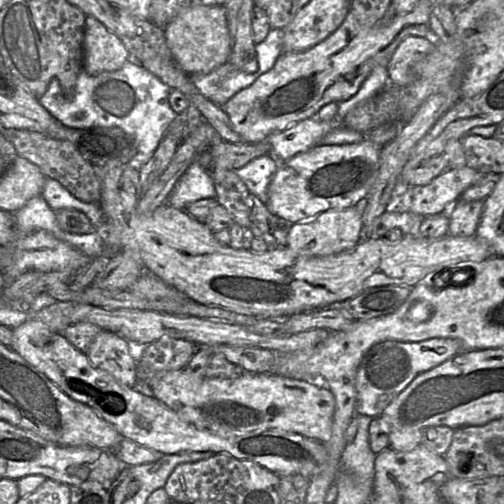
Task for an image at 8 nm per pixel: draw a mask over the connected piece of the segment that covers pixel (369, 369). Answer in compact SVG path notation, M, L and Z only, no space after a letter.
M431 338L419 342L385 340L374 344L363 356L357 370L355 414L372 418L380 416L418 374L438 366L463 351L465 349L462 343L451 338Z

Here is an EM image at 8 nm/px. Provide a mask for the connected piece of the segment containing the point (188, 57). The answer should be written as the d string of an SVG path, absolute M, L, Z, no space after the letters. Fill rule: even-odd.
M197 5L183 9L167 25L165 33L174 61L188 75L207 74L228 62L232 40L224 6Z

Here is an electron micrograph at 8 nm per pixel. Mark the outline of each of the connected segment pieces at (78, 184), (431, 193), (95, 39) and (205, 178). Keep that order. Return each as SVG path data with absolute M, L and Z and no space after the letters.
M9 128L3 129L3 133L14 145L18 156L38 166L46 177L58 181L75 198L85 203L99 202L102 180L95 173L95 165L85 160L72 143L30 130Z
M468 165L461 168L447 169L427 185L413 185L400 182L394 189L394 196L389 201L386 211L408 212L423 217L436 215L447 211L469 187L488 179L496 179L495 176L487 176Z
M91 15L85 19L84 64L89 75L120 69L130 53L122 41Z
M194 161L176 183L167 202L178 210L202 199L215 199L216 190L212 178Z

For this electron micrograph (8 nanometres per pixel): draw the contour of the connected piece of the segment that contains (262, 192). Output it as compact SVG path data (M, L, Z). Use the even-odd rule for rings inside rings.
M270 155L255 158L235 173L243 181L249 193L264 204L268 201L268 187L277 171L279 162Z

